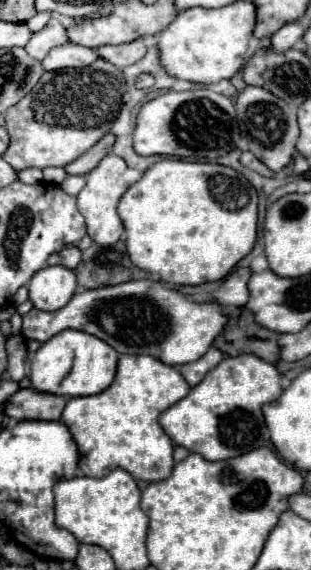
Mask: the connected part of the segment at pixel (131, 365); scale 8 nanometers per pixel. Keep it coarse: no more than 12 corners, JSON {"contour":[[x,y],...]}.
{"contour":[[120,355],[108,389],[62,411],[80,471],[166,479],[158,417],[188,391],[178,369]]}

